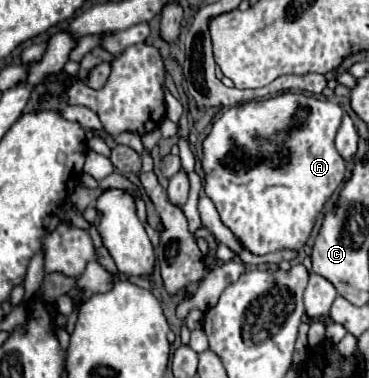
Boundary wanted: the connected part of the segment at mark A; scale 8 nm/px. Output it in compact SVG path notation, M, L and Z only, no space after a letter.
M284 92L270 100L252 100L232 106L214 122L210 134L202 142L204 192L214 202L222 224L232 230L244 250L264 256L284 248L304 248L318 214L344 180L346 162L334 148L334 136L342 116L342 108L322 96Z

